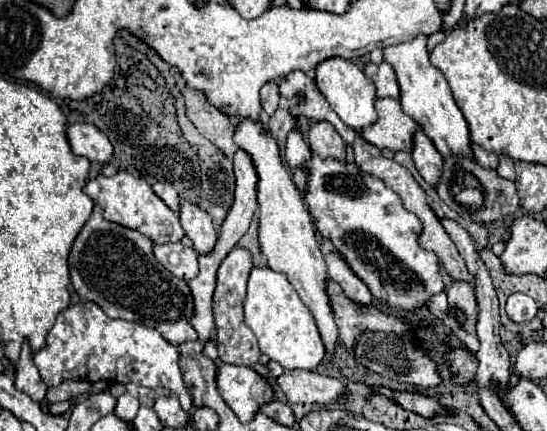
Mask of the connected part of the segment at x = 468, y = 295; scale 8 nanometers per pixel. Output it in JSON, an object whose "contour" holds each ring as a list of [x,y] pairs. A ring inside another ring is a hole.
{"contour":[[[456,281],[446,289],[448,305],[452,309],[462,309],[466,313],[466,325],[472,329],[476,325],[476,297],[474,287],[466,281]]]}

